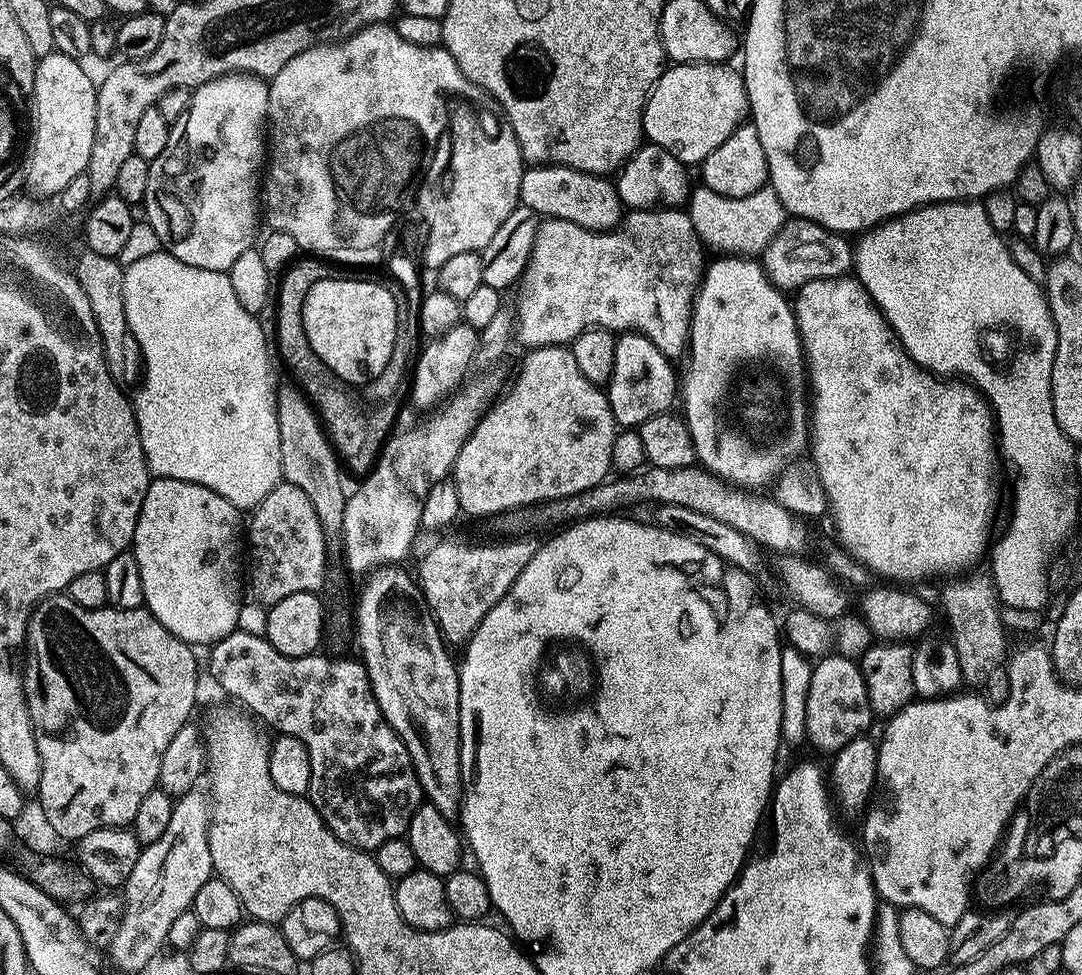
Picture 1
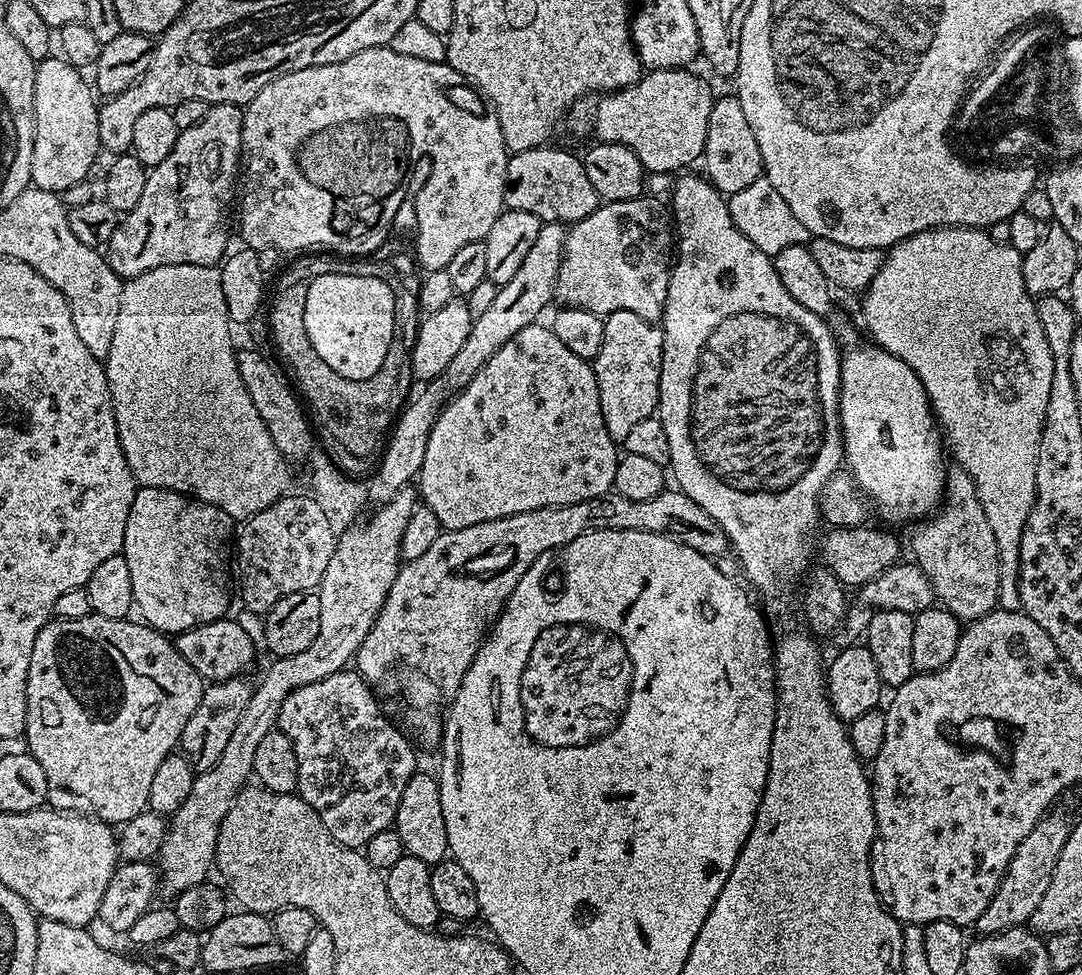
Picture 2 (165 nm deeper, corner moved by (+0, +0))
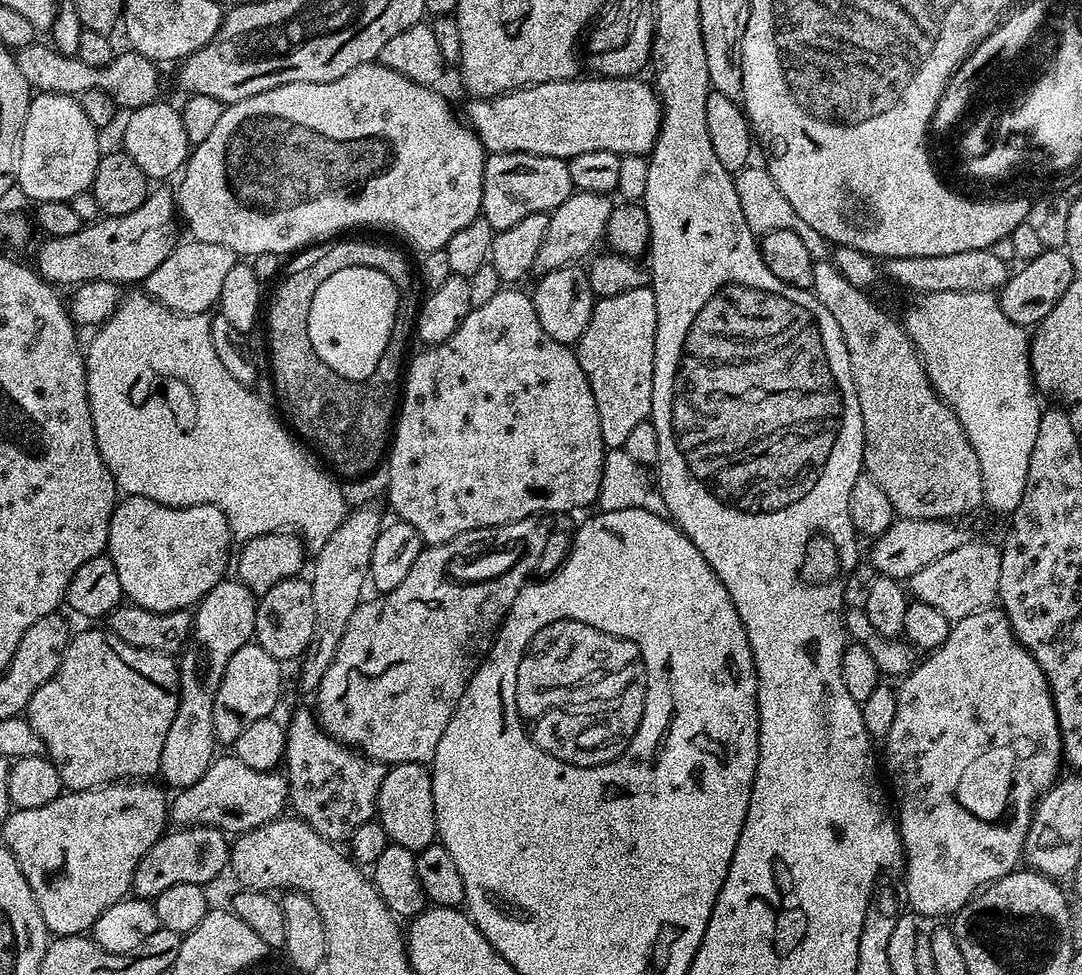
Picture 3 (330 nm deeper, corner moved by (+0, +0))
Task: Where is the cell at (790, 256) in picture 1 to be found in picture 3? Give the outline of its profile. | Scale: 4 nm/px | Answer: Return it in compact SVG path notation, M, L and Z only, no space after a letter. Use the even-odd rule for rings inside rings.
M962 250L962 254L934 254L931 258L894 256L885 259L882 272L896 284L909 288L912 294L926 292L991 292L1003 288L1010 275L1010 265L994 258L991 250Z

